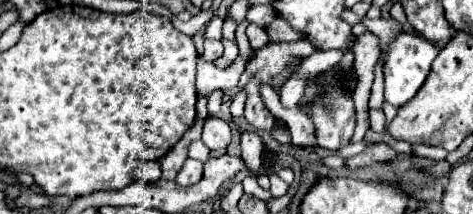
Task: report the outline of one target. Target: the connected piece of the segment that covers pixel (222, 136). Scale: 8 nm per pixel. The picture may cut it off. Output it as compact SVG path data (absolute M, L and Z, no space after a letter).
M208 117L204 121L204 129L202 129L202 141L208 149L222 149L228 147L232 141L232 129L230 123L226 123L224 119L218 117Z

